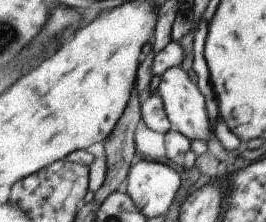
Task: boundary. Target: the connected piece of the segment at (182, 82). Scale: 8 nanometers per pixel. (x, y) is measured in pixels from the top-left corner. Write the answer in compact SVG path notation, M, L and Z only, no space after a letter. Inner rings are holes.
M181 67L169 68L160 80L158 92L165 102L165 109L168 113L172 130L181 132L190 140L204 140L205 142L214 136L213 122L210 118L206 97L202 94L201 88L184 72Z

